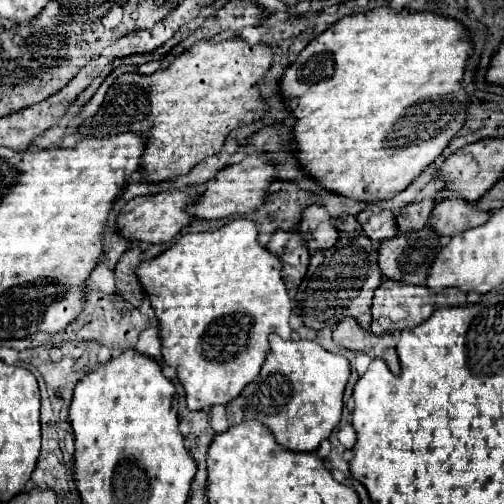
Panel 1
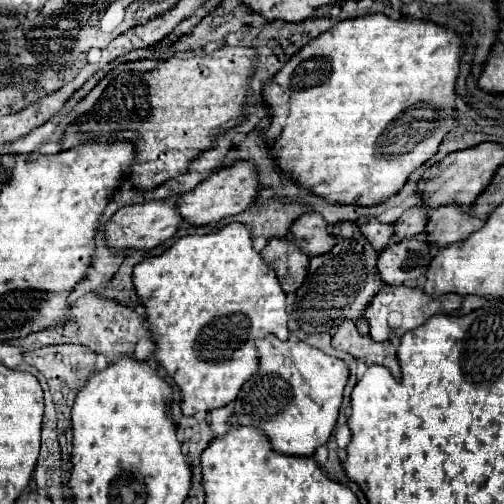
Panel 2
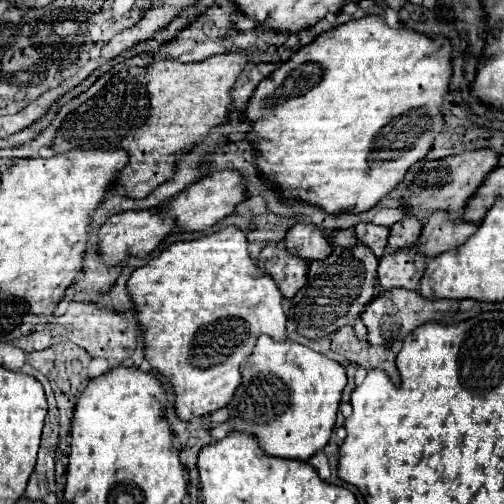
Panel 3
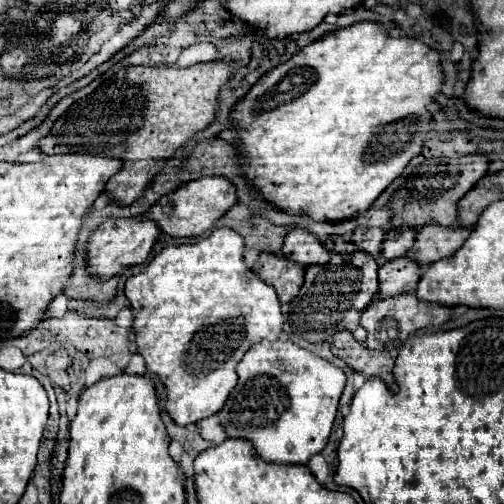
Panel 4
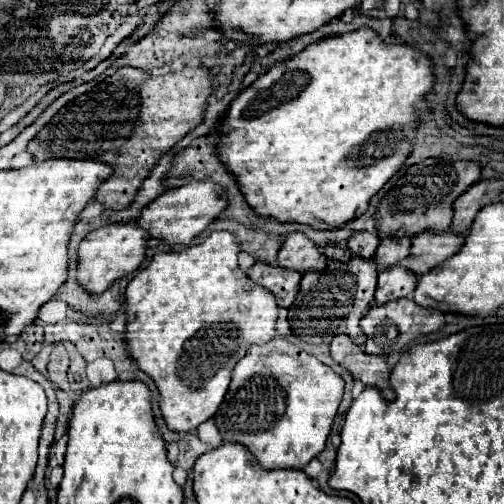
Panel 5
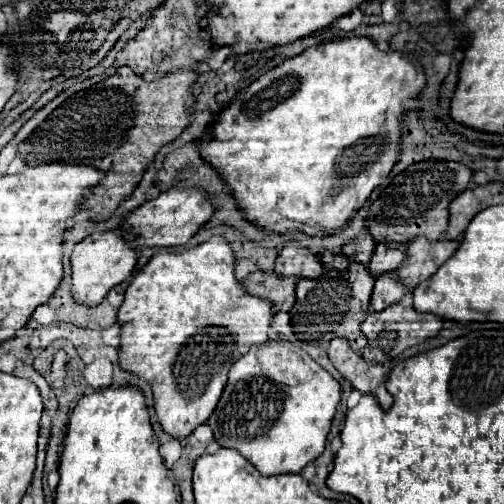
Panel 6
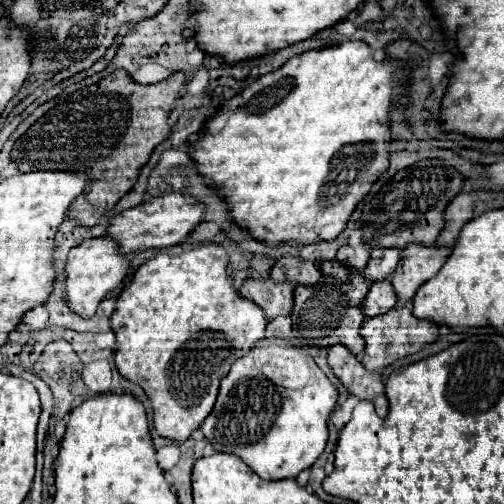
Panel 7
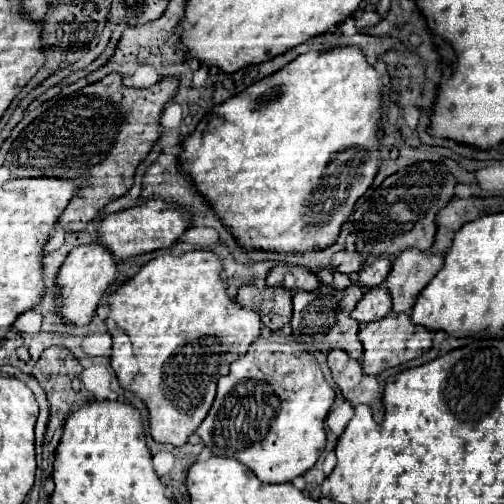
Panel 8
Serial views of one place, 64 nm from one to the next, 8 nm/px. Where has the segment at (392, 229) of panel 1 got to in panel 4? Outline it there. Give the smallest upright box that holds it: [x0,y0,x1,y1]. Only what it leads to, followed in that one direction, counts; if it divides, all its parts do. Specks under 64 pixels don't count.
[352,228,384,258]

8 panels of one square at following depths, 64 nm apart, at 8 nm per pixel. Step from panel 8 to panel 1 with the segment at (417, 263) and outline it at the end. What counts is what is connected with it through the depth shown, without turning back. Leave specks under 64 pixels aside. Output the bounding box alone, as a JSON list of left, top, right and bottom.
[430,198,490,236]

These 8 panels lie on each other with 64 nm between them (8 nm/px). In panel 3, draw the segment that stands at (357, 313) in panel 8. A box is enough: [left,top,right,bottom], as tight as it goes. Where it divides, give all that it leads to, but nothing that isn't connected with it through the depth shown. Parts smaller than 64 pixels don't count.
[378,248,426,290]

